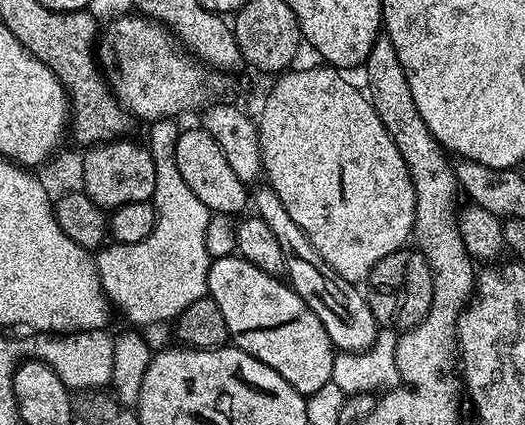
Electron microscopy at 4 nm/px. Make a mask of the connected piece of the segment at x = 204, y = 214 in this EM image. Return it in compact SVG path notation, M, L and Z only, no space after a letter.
M159 117L150 122L149 148L151 158L155 164L155 196L153 204L156 219L153 231L142 240L133 245L120 245L118 243L101 249L96 254L98 275L102 281L103 290L107 293L108 300L119 310L127 315L133 322L130 324L142 327L151 322L170 322L176 320L187 307L199 301L208 294L208 267L211 254L207 247L207 231L209 221L212 220L210 209L193 195L189 183L181 179L181 171L177 171L175 148L181 132L180 122L173 117Z

